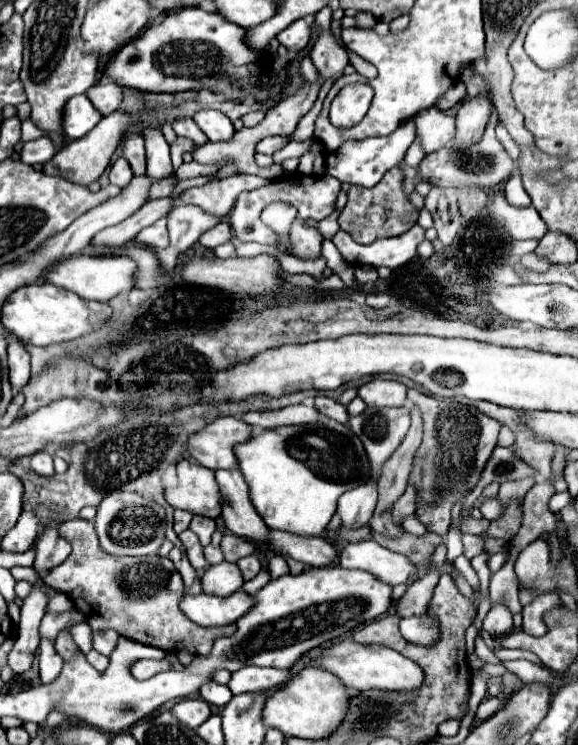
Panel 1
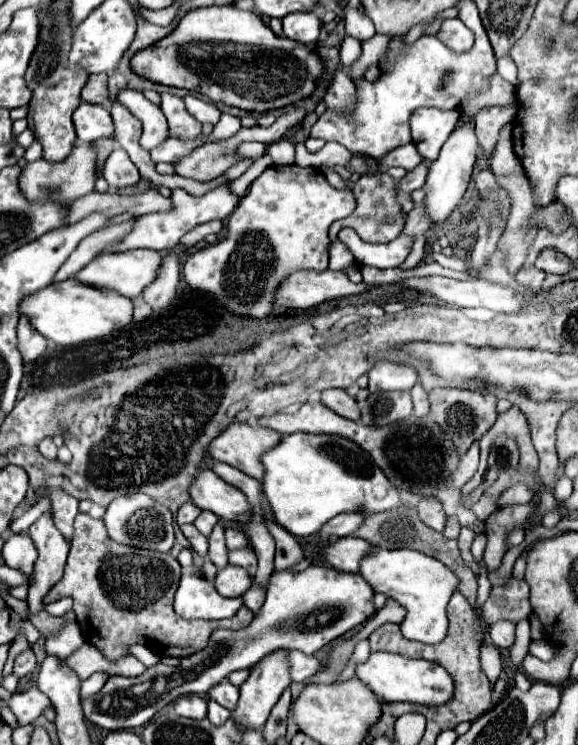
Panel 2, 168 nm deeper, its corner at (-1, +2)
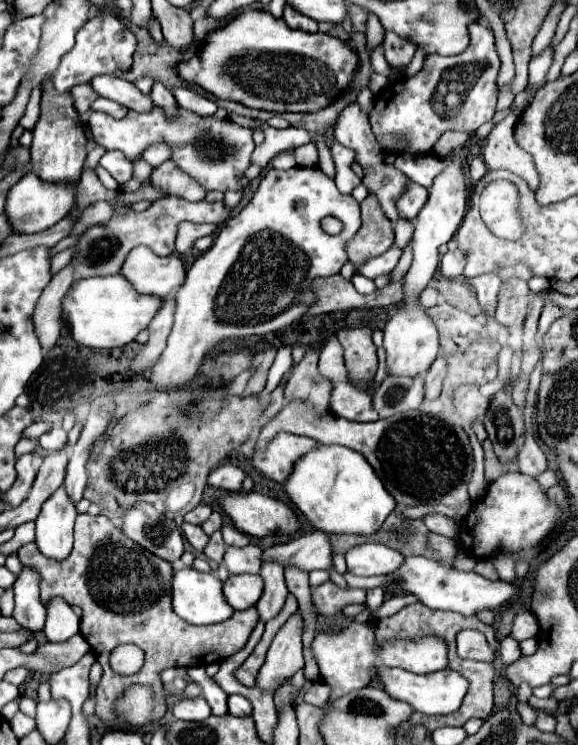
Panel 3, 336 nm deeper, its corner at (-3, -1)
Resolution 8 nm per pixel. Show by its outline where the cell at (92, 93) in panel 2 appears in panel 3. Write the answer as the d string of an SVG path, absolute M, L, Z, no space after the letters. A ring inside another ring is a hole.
M90 84L74 86L74 88L72 88L72 96L74 96L74 106L76 106L76 110L78 110L80 114L88 112L90 106L92 106L92 102L94 102L96 98L100 98L100 96L92 90Z

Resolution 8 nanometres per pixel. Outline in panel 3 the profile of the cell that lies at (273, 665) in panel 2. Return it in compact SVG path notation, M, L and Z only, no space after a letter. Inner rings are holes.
M296 612L274 636L266 660L256 676L256 688L276 692L284 682L288 682L300 668L304 668L304 658L300 650L302 650L302 618Z

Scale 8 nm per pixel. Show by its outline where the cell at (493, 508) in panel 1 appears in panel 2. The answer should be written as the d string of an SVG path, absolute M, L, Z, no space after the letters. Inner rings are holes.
M516 483L516 485L512 485L510 489L506 489L506 491L500 495L498 505L530 503L530 501L534 499L534 495L536 495L536 491L534 491L530 485L526 485L526 483Z

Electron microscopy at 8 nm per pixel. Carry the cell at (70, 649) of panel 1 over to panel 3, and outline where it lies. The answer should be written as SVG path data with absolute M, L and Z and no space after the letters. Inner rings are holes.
M24 566L12 588L16 596L14 620L34 634L40 632L46 622L46 608L40 602L40 574L34 568Z

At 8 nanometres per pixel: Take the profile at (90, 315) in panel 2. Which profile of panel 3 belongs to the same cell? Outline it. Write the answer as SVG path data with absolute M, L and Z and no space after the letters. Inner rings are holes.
M120 274L84 278L74 282L66 292L62 300L62 320L76 344L88 348L116 348L132 342L136 334L150 324L152 316L160 308L160 302L162 298L136 294L136 290L132 290L128 280Z

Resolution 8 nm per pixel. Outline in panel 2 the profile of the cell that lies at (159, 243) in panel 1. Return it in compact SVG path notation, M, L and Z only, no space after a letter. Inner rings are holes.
M228 185L212 189L212 191L204 193L202 197L192 197L184 189L174 189L170 199L172 199L172 209L170 211L158 211L158 213L136 217L134 225L132 225L132 231L122 241L106 247L106 251L102 251L102 253L122 253L122 251L128 251L128 249L154 249L154 251L164 251L166 249L166 251L170 251L178 245L180 237L184 233L188 233L192 227L208 223L212 219L224 221L238 205L238 197L230 193Z

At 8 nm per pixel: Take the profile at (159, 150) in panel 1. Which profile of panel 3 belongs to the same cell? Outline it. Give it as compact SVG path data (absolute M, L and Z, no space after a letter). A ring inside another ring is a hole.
M100 76L100 78L94 78L90 84L100 96L104 96L108 100L114 100L114 102L130 108L130 110L152 112L152 108L154 108L152 98L142 94L128 80L122 80L122 78L116 78L116 76Z

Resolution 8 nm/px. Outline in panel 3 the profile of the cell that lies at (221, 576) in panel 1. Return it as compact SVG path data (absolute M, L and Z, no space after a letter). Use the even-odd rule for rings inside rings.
M238 574L230 576L224 582L224 596L234 610L246 610L254 606L262 594L262 578L254 574Z

